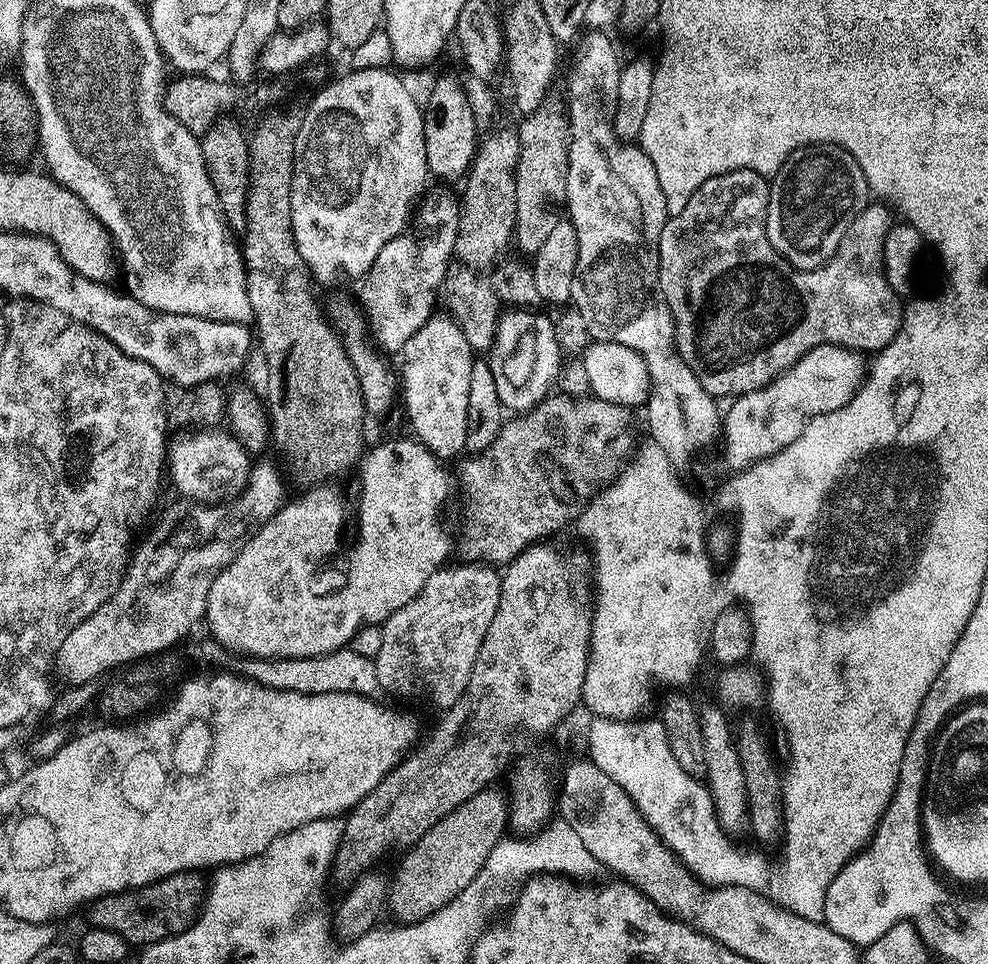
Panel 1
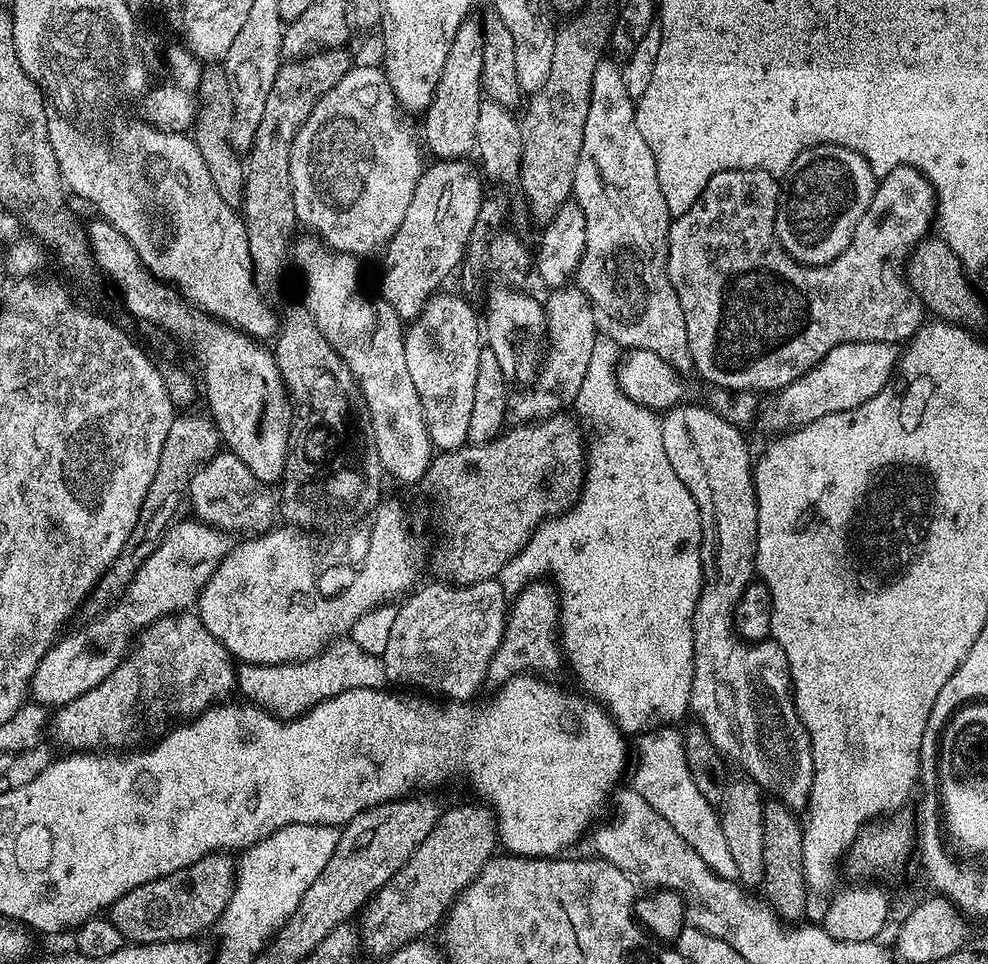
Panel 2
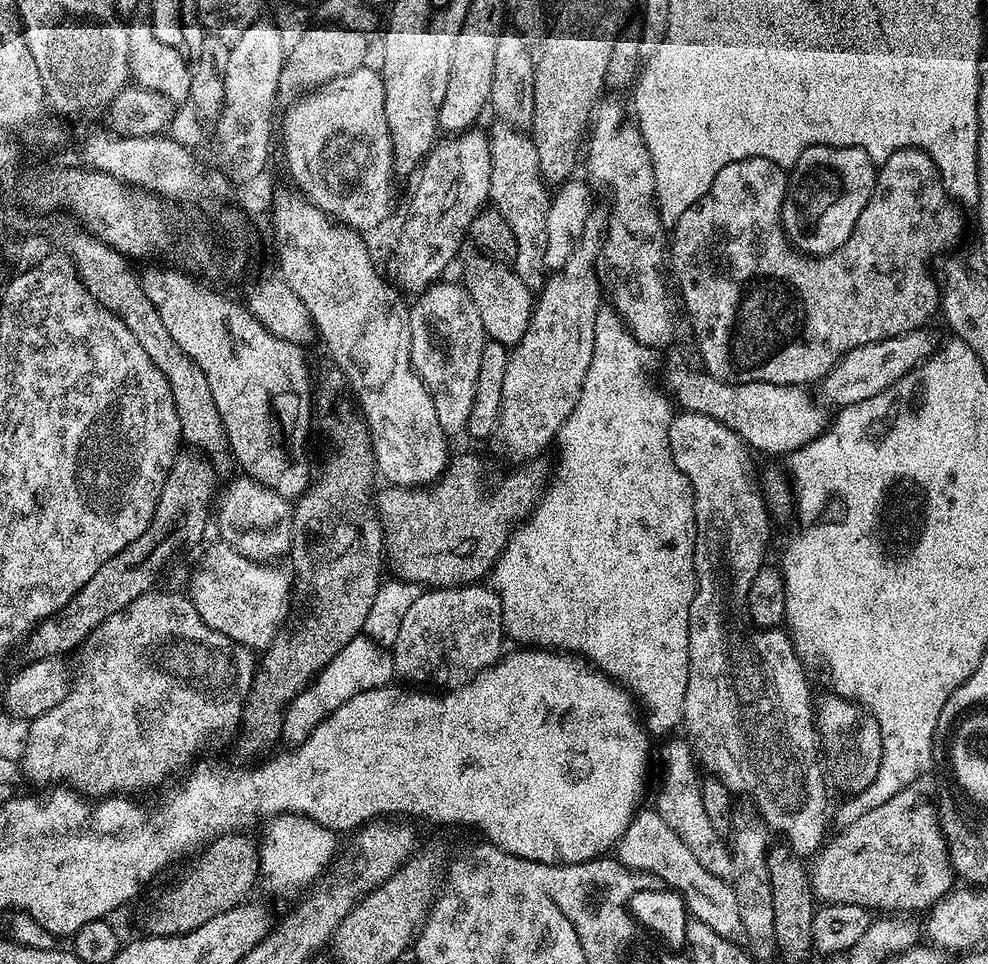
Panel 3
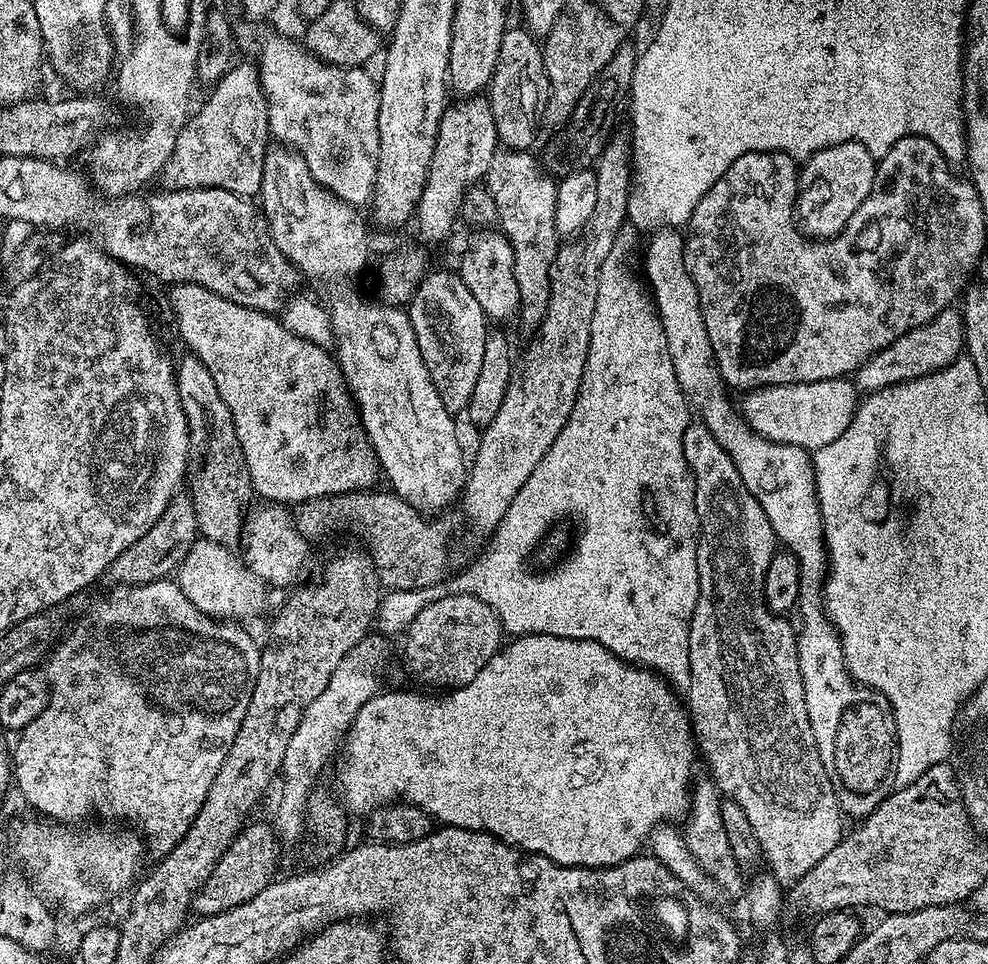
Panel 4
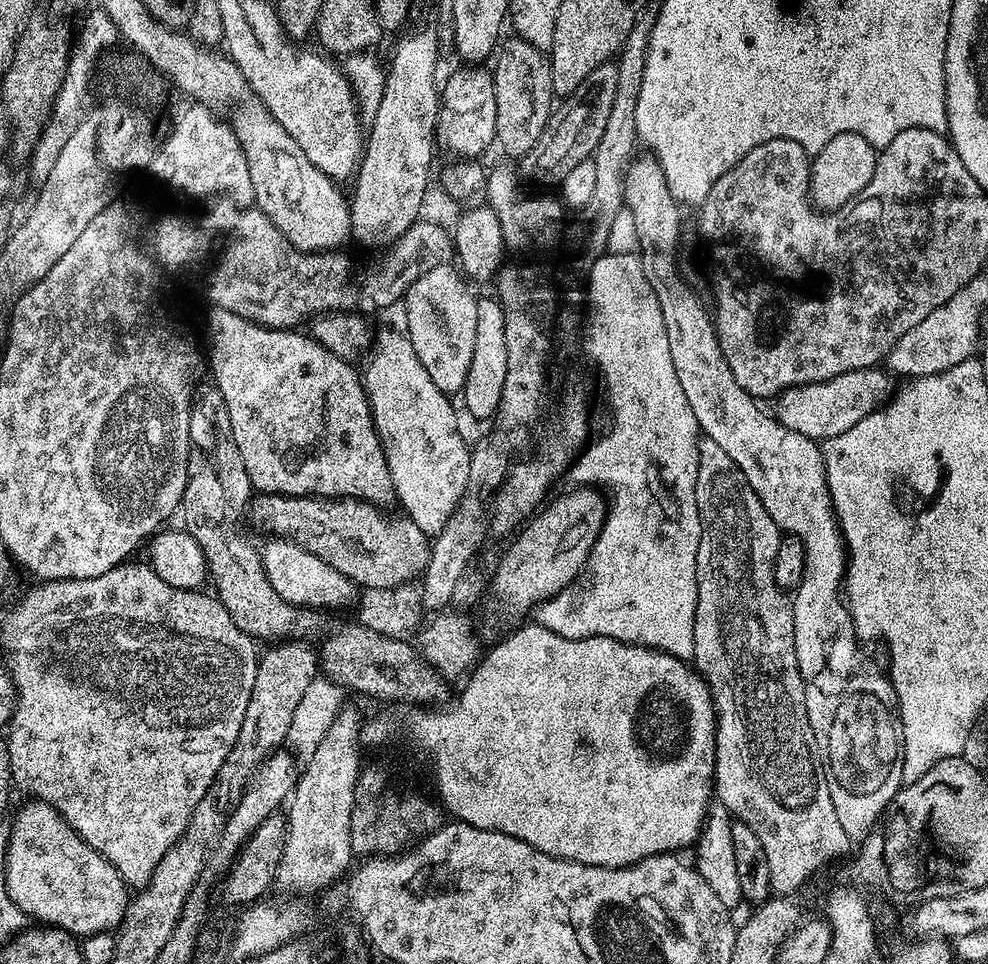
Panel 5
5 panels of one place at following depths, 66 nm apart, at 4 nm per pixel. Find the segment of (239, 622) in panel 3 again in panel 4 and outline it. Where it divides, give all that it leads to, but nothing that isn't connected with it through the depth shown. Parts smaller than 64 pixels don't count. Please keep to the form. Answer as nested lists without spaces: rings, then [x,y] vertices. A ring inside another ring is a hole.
[[[193,540],[188,551],[180,557],[174,572],[174,583],[206,615],[225,622],[248,622],[244,620],[254,619],[264,608],[266,585],[237,555],[234,557],[230,552],[225,545],[213,540]]]

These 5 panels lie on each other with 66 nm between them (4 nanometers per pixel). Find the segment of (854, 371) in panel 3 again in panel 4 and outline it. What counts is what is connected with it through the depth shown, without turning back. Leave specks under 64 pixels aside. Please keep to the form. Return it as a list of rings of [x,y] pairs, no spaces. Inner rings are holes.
[[[955,307],[939,312],[930,322],[902,334],[890,346],[875,352],[854,373],[854,383],[861,393],[871,394],[914,378],[922,378],[961,359],[964,348],[964,321]]]

